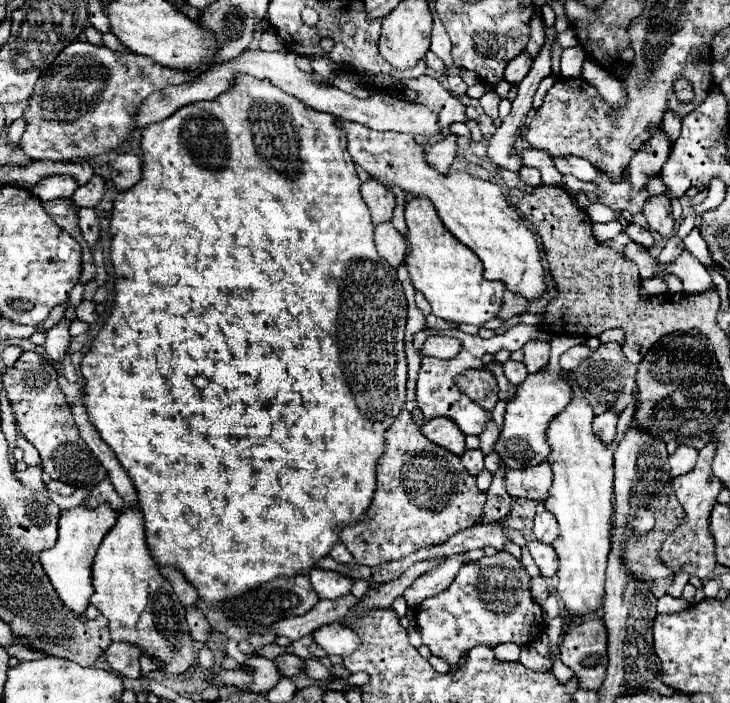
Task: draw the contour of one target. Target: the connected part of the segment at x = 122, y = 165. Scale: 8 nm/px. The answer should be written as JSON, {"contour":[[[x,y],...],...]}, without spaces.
{"contour":[[[119,154],[111,162],[111,180],[117,190],[129,190],[141,176],[141,162],[135,154]]]}

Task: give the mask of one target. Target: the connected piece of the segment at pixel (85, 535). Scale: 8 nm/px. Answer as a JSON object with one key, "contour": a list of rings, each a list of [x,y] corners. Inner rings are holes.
{"contour":[[[99,504],[97,508],[77,506],[71,510],[63,510],[59,516],[59,538],[57,544],[49,550],[43,550],[41,564],[45,574],[49,576],[55,592],[63,600],[63,604],[79,616],[85,616],[85,608],[89,604],[89,596],[93,594],[91,584],[91,564],[99,544],[103,542],[105,534],[115,526],[117,512],[109,504]]]}

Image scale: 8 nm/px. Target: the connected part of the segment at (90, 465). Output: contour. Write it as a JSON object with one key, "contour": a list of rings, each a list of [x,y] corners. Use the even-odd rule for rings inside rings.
{"contour":[[[23,352],[11,368],[3,368],[3,386],[11,402],[17,432],[21,432],[39,450],[43,472],[53,480],[61,480],[75,488],[91,488],[107,478],[107,470],[79,436],[65,394],[57,384],[57,370],[53,364],[45,364],[37,352]]]}

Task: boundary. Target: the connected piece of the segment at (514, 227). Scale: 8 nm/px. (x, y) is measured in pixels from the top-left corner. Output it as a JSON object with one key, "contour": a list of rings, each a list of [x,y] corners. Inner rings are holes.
{"contour":[[[339,122],[339,126],[349,136],[347,150],[351,158],[375,180],[385,186],[397,184],[403,192],[425,196],[433,202],[445,228],[449,228],[449,232],[467,248],[471,248],[483,262],[485,280],[501,280],[507,290],[521,294],[527,300],[537,300],[547,292],[545,270],[541,264],[535,234],[509,206],[497,184],[469,176],[465,172],[441,176],[425,162],[423,146],[417,144],[409,134],[377,132],[353,122]]]}

